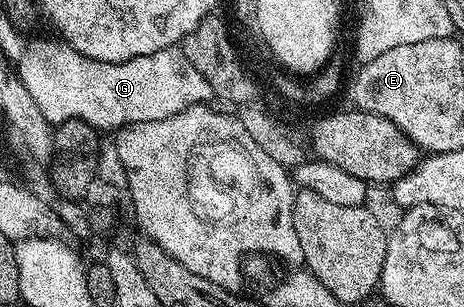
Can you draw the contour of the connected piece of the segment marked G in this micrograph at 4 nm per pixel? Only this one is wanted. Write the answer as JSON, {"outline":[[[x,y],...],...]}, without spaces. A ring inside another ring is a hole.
{"outline":[[[54,39],[27,42],[24,55],[16,63],[18,80],[51,125],[79,119],[88,121],[99,132],[114,133],[140,121],[160,121],[163,115],[206,105],[215,98],[208,81],[200,77],[192,61],[178,47],[119,63],[105,63],[80,55],[65,42]]]}

